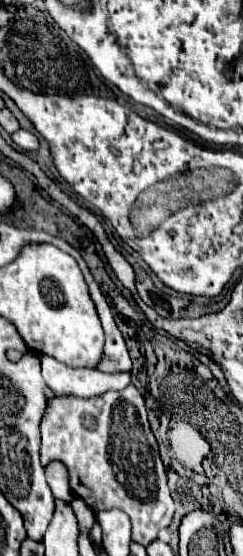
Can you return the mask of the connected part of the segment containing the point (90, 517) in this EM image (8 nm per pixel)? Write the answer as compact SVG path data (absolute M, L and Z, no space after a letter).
M72 498L70 506L72 506L74 514L76 514L80 534L90 536L90 530L92 530L92 526L94 526L94 512L92 512L92 510L88 510L88 506L86 506L84 502L80 502L80 498Z

